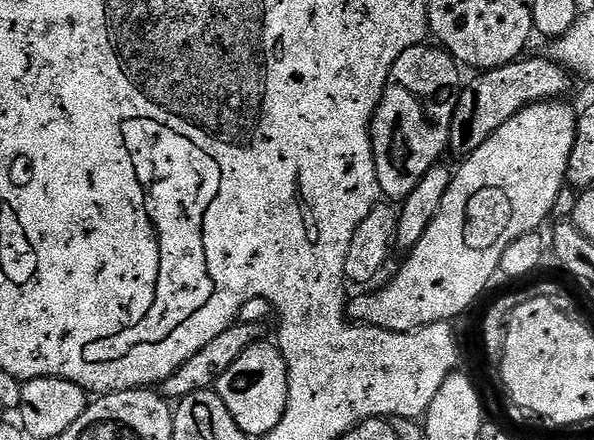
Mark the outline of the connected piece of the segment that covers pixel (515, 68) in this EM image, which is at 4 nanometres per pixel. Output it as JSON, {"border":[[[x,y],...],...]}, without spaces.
{"border":[[[531,57],[510,61],[496,69],[480,72],[471,82],[462,86],[459,102],[451,124],[450,152],[469,154],[477,151],[501,123],[509,123],[527,105],[536,105],[539,101],[554,101],[562,98],[562,93],[571,89],[572,74],[563,69],[556,61],[543,57]]]}

